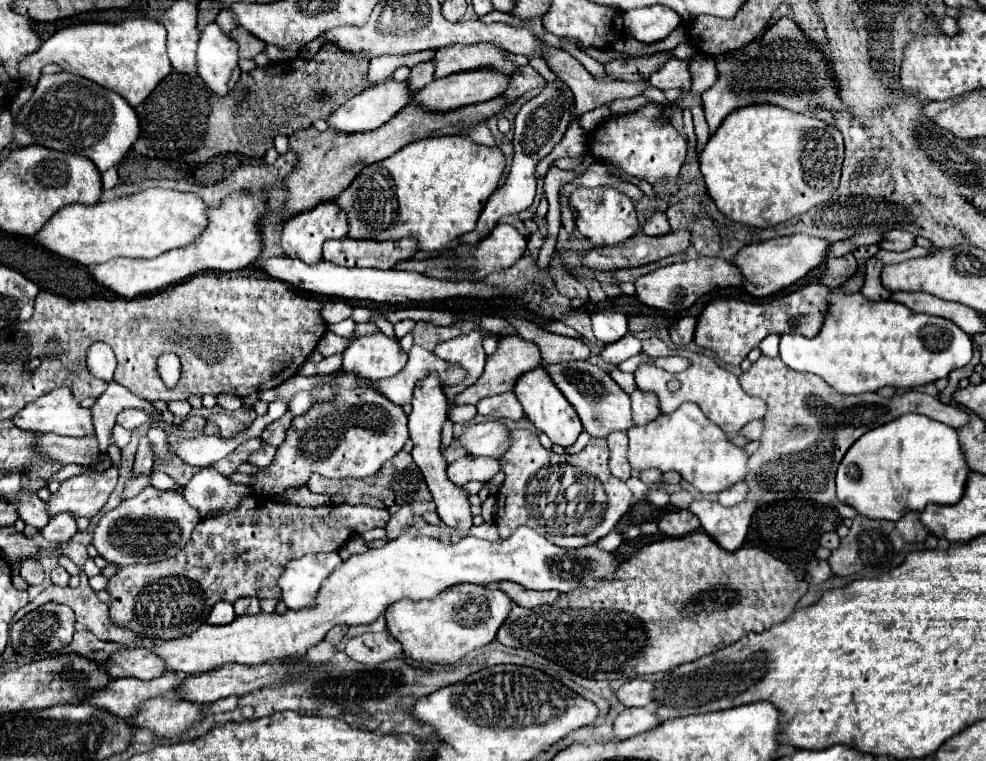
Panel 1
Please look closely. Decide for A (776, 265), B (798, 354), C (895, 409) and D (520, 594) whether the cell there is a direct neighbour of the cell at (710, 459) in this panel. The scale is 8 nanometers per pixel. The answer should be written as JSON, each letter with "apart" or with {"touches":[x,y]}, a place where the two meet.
{"A":"apart","B":"apart","C":{"touches":[748,467]},"D":"apart"}

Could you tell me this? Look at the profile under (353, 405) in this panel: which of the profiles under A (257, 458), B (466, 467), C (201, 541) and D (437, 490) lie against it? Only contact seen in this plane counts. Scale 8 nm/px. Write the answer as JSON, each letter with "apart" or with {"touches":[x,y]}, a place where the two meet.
{"A":{"touches":[272,460]},"B":"apart","C":{"touches":[267,495]},"D":{"touches":[407,427]}}

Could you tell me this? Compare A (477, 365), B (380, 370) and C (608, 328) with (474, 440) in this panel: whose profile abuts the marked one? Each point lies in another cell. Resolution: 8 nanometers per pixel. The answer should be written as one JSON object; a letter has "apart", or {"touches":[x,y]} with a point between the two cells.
{"A":"apart","B":"apart","C":"apart"}

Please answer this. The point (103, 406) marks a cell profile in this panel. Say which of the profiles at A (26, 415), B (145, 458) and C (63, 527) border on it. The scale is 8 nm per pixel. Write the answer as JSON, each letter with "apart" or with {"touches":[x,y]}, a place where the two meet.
{"A":{"touches":[92,420]},"B":"apart","C":"apart"}

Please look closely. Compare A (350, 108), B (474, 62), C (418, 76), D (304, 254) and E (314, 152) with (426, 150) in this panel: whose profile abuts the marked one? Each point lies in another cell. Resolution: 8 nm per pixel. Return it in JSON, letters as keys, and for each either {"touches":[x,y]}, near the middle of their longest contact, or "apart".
{"A":"apart","B":"apart","C":"apart","D":{"touches":[346,217]},"E":{"touches":[393,154]}}

